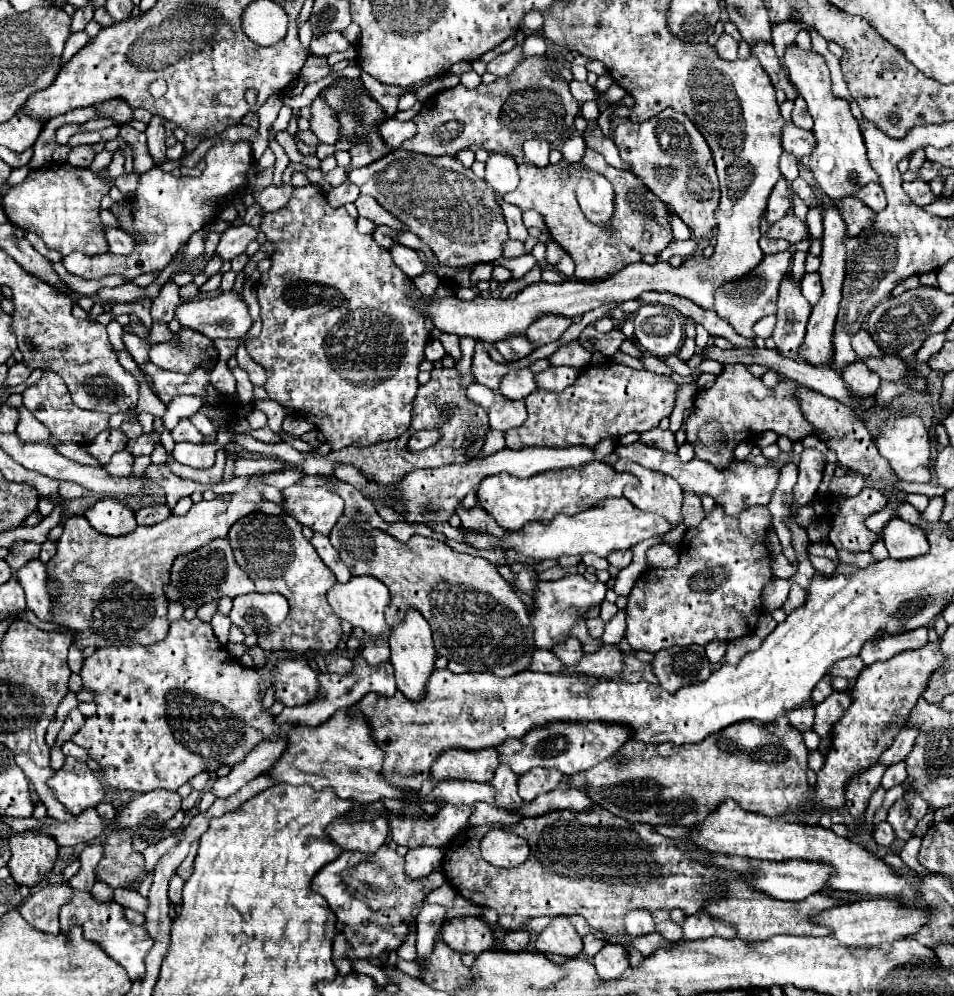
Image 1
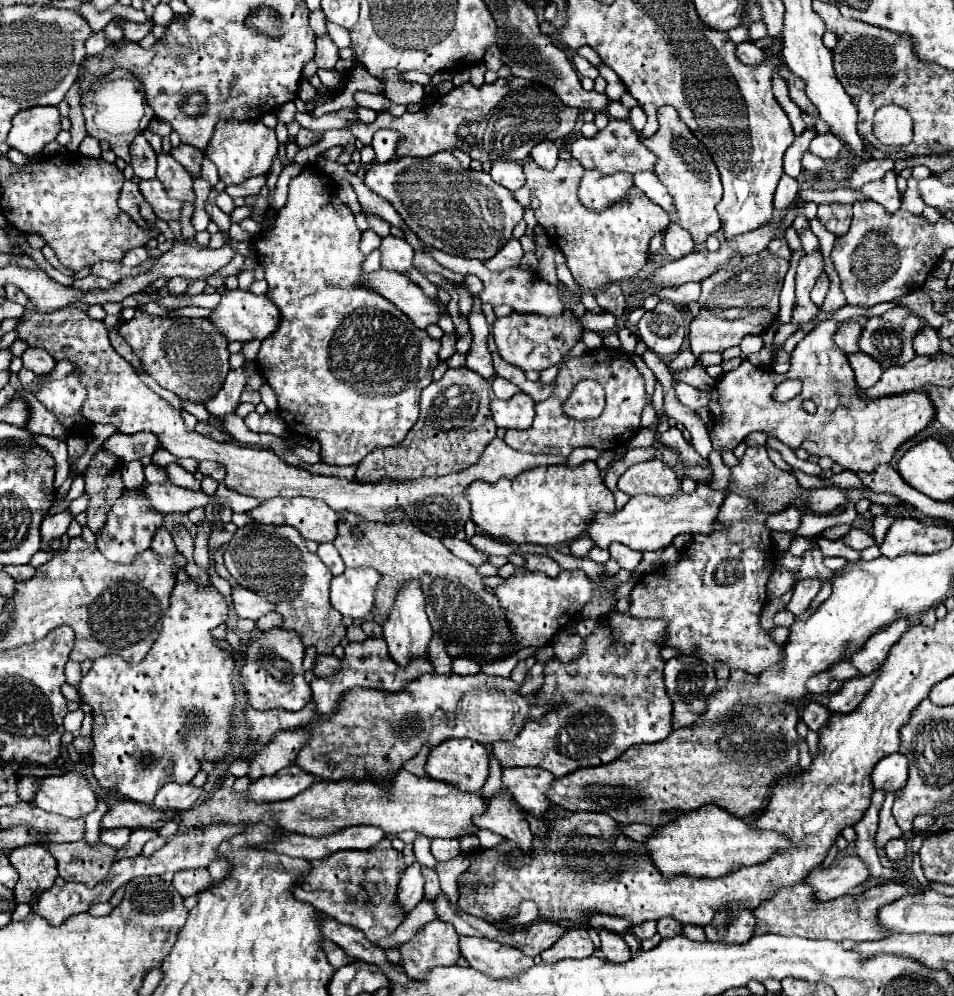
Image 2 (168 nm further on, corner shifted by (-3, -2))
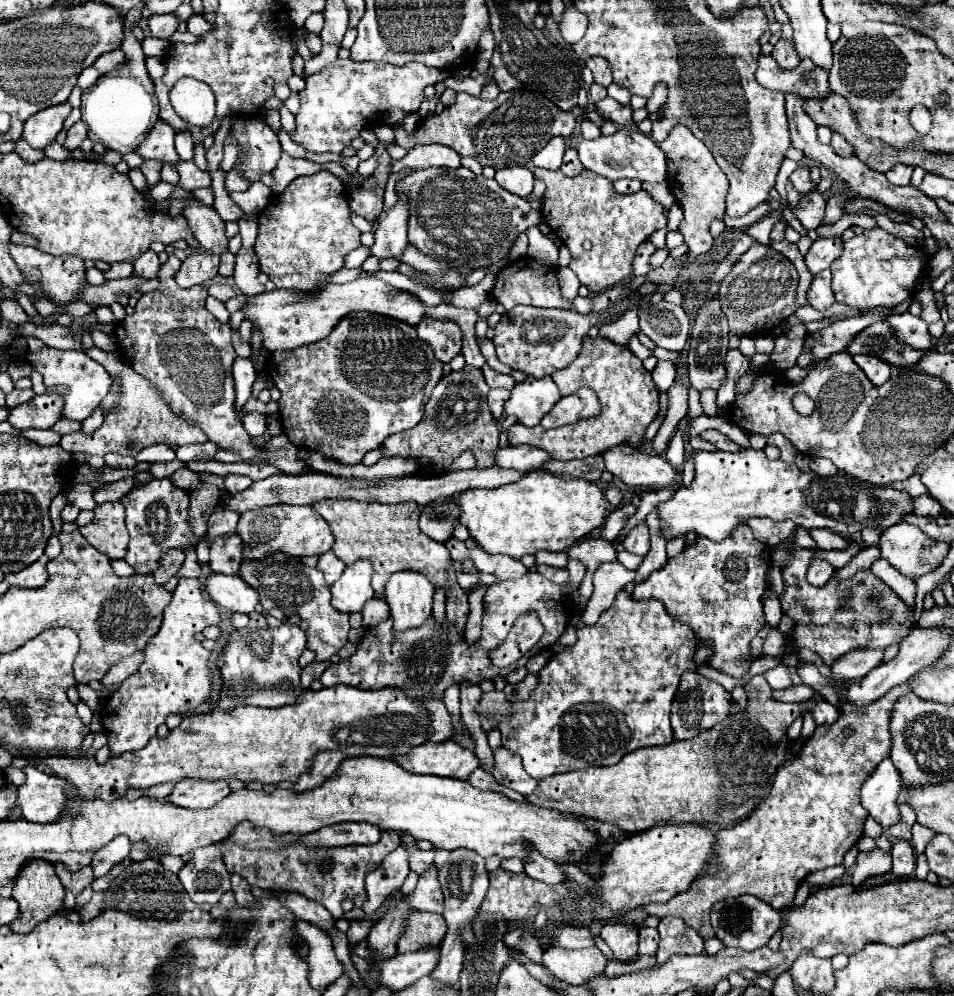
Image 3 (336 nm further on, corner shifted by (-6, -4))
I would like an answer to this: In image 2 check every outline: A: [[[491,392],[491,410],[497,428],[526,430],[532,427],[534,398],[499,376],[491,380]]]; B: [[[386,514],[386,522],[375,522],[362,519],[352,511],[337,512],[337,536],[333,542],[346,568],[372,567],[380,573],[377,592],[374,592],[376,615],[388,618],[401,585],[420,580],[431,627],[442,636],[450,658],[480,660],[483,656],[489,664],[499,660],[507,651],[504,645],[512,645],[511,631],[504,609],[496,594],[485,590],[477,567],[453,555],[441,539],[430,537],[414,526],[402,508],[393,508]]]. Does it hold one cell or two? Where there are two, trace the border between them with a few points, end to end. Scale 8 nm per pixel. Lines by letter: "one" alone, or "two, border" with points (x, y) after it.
A: two, border (520, 391), (507, 399), (492, 397)
B: one

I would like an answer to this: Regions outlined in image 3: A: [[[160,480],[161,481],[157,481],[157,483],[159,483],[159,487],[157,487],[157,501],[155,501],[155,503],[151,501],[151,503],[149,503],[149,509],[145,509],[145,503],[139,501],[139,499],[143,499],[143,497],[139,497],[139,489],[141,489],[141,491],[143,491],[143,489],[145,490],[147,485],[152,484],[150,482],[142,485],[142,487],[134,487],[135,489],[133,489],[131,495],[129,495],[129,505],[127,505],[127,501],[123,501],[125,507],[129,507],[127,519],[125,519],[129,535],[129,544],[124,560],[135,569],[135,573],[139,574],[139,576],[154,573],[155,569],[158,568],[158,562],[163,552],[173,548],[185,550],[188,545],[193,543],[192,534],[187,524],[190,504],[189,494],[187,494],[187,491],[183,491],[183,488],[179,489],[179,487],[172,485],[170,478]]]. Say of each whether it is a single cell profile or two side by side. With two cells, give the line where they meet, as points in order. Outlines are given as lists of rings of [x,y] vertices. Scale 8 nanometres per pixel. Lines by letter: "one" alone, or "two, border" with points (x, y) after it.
A: one

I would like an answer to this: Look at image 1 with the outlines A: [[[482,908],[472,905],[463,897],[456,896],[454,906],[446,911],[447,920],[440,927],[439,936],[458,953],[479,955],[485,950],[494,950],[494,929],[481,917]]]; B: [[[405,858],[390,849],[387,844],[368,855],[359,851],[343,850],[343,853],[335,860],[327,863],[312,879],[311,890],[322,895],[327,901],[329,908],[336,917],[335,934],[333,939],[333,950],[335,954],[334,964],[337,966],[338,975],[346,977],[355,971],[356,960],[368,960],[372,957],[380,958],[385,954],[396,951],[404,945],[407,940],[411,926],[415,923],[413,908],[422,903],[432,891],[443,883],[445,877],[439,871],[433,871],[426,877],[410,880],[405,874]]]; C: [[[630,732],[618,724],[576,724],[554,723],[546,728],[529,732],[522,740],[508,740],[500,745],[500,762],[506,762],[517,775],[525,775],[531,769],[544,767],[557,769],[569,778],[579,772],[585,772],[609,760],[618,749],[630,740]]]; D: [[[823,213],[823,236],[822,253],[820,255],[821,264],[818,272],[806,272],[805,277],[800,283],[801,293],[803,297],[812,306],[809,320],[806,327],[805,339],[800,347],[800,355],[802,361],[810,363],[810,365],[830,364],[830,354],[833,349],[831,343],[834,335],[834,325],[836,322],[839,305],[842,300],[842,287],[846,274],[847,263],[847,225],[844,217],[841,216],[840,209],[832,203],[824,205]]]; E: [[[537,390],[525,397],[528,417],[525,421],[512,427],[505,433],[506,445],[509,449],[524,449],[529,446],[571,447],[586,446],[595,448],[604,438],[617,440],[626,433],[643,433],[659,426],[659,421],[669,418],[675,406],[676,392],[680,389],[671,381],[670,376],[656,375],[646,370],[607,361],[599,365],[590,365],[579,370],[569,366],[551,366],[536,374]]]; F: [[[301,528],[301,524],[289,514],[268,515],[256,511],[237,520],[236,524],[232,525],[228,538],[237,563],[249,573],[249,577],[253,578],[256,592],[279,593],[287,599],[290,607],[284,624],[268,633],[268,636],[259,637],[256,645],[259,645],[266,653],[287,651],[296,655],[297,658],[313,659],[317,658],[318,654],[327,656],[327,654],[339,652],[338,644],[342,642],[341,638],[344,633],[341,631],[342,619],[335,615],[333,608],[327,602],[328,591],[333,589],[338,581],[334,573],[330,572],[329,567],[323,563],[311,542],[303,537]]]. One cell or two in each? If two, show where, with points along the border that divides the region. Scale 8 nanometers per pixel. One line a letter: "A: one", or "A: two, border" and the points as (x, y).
A: two, border (480, 916), (456, 916), (447, 919)
B: one
C: one
D: two, border (818, 272), (821, 294), (818, 301), (812, 306)
E: two, border (580, 370), (572, 383), (561, 390), (547, 391), (537, 388)
F: one

